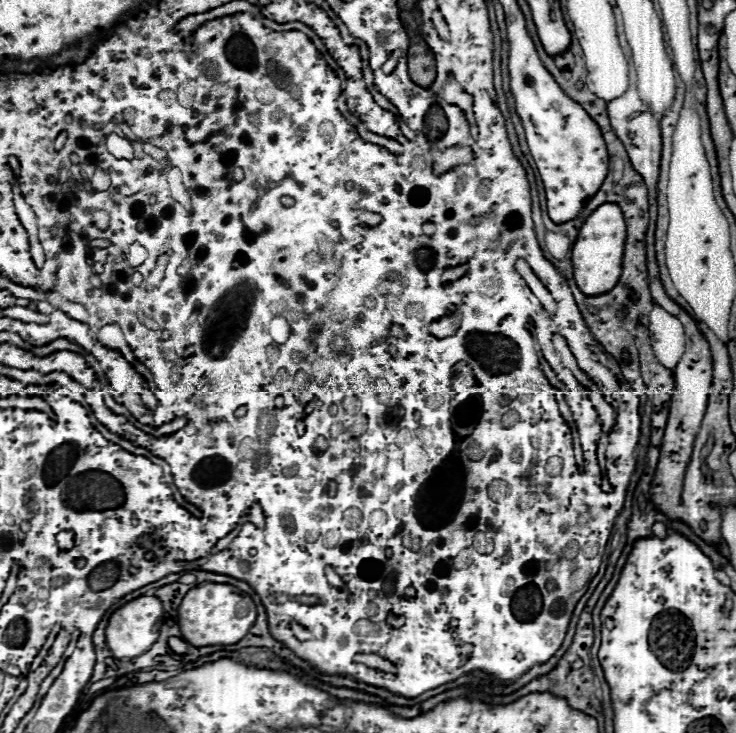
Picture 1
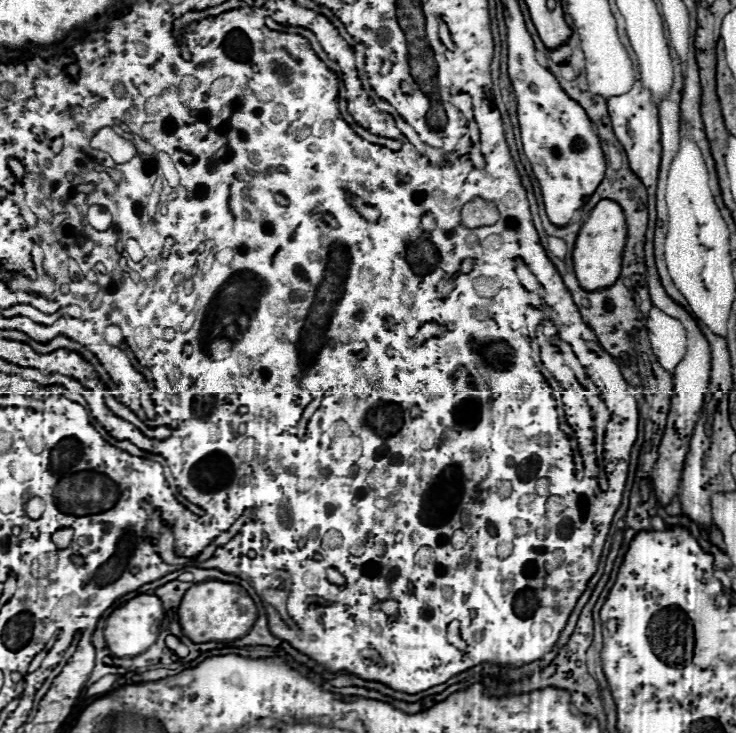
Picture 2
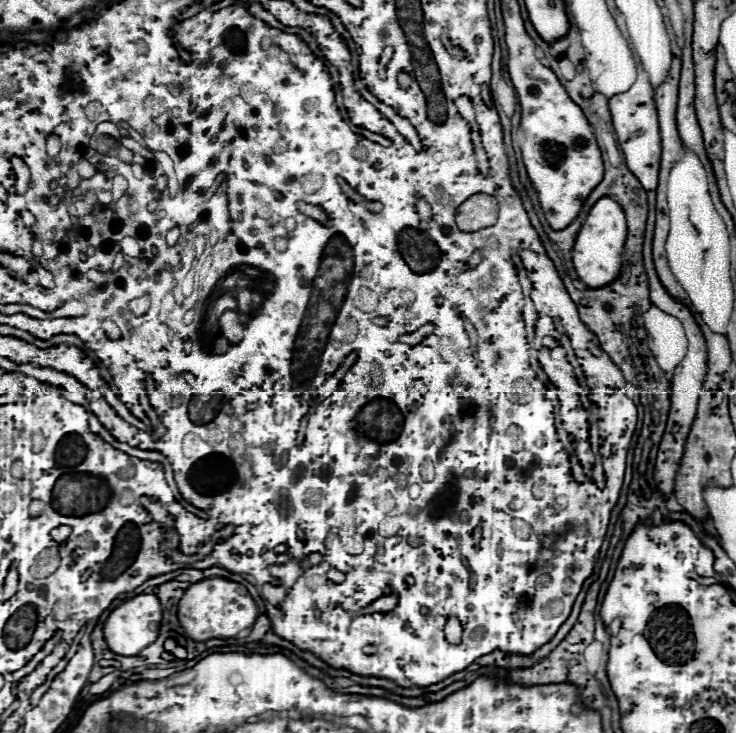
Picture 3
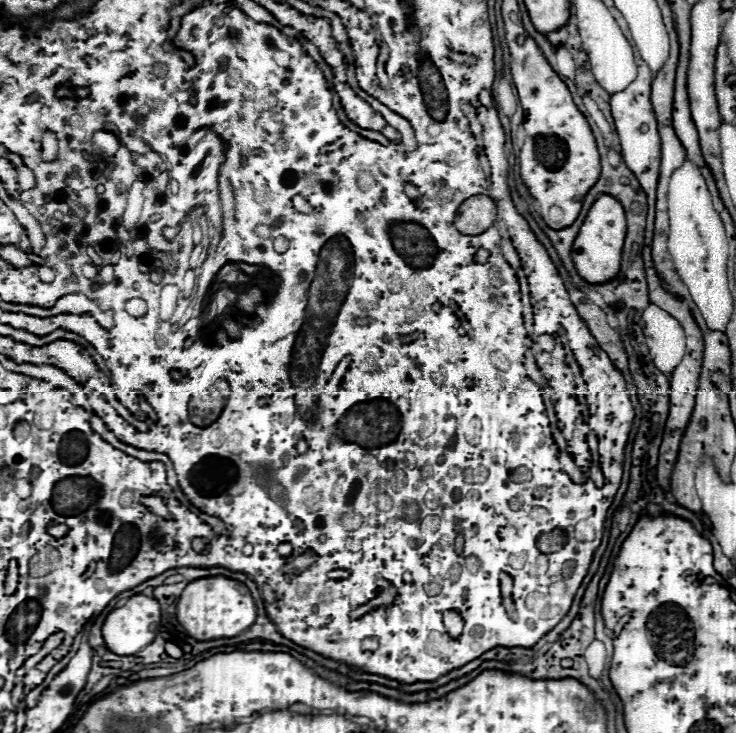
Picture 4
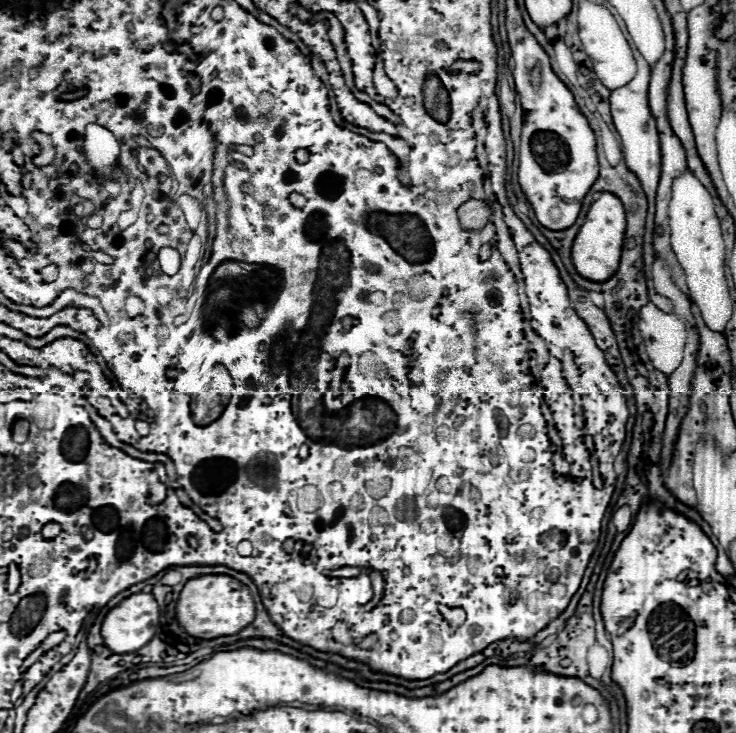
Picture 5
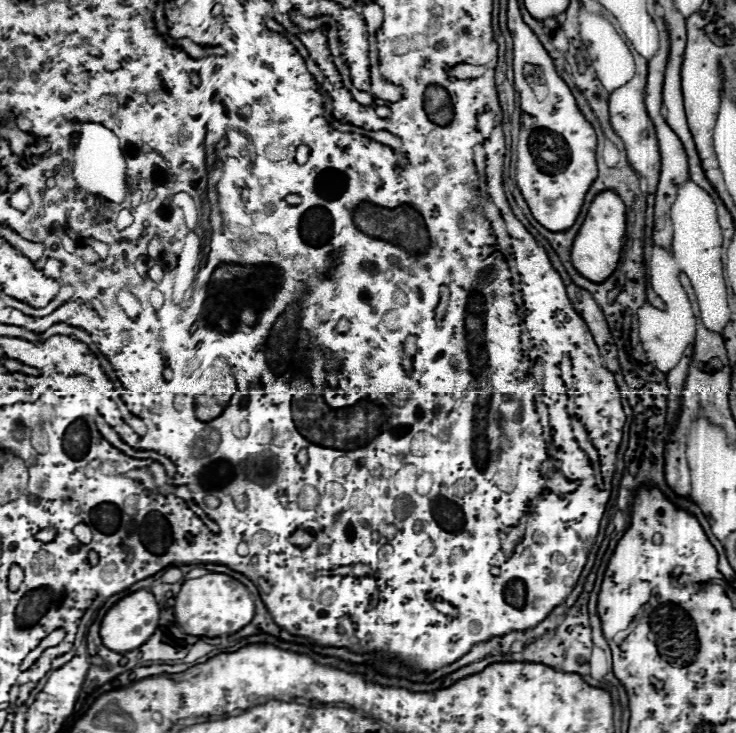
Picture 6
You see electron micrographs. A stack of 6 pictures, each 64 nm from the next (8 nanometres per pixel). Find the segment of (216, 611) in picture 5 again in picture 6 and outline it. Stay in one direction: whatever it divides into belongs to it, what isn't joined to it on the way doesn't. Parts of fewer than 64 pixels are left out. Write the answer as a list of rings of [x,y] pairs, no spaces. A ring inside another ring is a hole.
[[[206,574],[200,578],[186,580],[182,584],[180,594],[176,596],[174,616],[186,634],[216,638],[216,636],[224,636],[224,634],[234,634],[234,632],[242,630],[246,624],[250,624],[250,620],[254,616],[254,602],[250,598],[248,588],[242,582],[234,580],[232,576]]]

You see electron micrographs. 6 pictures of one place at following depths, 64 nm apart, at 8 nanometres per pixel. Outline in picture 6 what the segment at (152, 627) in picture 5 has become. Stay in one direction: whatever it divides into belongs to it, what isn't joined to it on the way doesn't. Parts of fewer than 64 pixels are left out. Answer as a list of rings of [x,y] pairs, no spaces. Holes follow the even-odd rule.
[[[138,590],[126,598],[122,598],[118,604],[114,604],[104,620],[102,620],[102,628],[100,628],[100,636],[102,636],[102,642],[106,648],[118,652],[118,654],[124,654],[124,652],[130,652],[130,650],[136,650],[140,648],[158,628],[158,604],[154,600],[154,596],[146,590]]]

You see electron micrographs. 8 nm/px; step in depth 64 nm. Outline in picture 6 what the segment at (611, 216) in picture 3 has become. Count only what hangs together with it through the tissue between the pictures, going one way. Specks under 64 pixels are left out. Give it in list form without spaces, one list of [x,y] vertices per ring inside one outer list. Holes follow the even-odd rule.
[[[612,190],[600,192],[594,198],[594,202],[590,204],[586,220],[584,220],[576,240],[574,240],[574,246],[572,246],[572,264],[574,264],[574,268],[584,278],[588,278],[592,282],[606,280],[618,266],[624,234],[626,234],[626,208],[624,208],[624,202]]]

